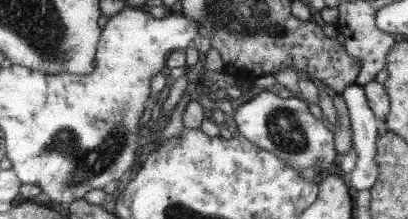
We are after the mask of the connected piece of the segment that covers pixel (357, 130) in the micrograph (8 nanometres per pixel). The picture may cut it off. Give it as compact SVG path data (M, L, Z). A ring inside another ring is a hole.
M352 84L341 93L349 113L349 131L356 161L347 175L355 193L368 190L377 181L380 173L377 161L376 116L369 107L362 86Z

